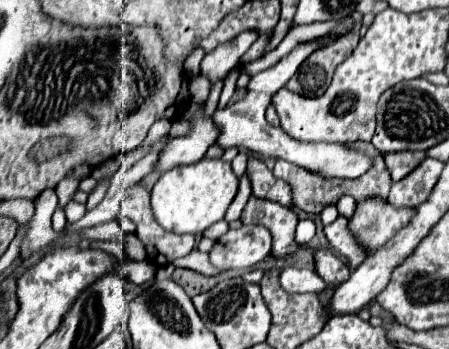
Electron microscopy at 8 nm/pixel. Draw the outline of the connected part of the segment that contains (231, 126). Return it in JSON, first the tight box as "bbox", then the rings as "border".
{"bbox":[214,40,374,180],"border":[[[312,40],[312,42],[302,42],[298,44],[290,54],[286,54],[276,66],[264,70],[264,72],[258,72],[250,78],[248,86],[246,86],[246,96],[230,106],[226,106],[224,110],[216,110],[214,112],[214,122],[216,126],[222,130],[220,138],[218,138],[218,146],[222,148],[230,148],[230,146],[236,146],[236,148],[246,148],[248,152],[254,152],[262,158],[282,158],[282,160],[288,160],[304,170],[308,170],[310,174],[316,174],[324,180],[328,178],[360,178],[362,174],[366,174],[374,160],[372,156],[356,150],[356,148],[350,148],[348,144],[324,144],[324,142],[316,142],[316,144],[306,144],[306,142],[298,142],[294,138],[290,138],[288,134],[284,134],[280,128],[274,128],[266,122],[264,118],[264,112],[272,100],[272,96],[286,86],[286,82],[294,76],[294,72],[298,70],[298,66],[312,54],[316,52],[318,48],[322,48],[322,44],[318,40]]]}

